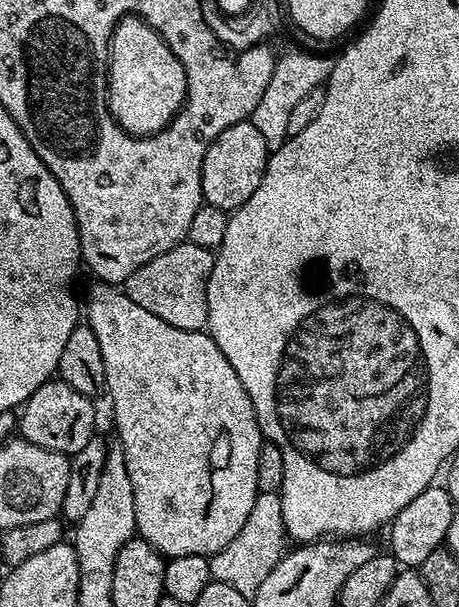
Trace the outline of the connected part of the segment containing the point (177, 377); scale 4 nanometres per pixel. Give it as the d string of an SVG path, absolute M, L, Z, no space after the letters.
M99 280L93 281L88 290L88 306L86 302L86 324L98 339L102 347L102 364L106 368L106 398L112 401L112 418L116 421L116 434L120 437L119 449L126 456L126 472L130 472L130 484L134 484L134 508L136 509L136 534L147 542L165 559L178 556L211 556L217 554L246 524L246 518L254 508L254 500L259 496L258 462L259 450L266 439L260 433L260 425L254 412L254 404L250 404L250 396L246 388L242 388L242 380L238 380L238 372L230 368L226 356L218 348L212 335L204 330L183 330L174 328L174 324L166 324L166 320L158 320L154 312L146 312L139 304L134 304L119 285Z

